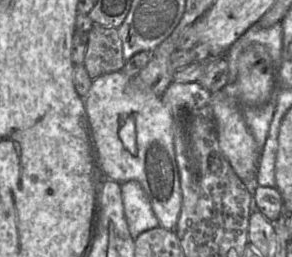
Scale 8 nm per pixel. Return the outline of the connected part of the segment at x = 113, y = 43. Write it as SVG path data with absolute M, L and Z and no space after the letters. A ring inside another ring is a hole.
M93 24L88 31L83 62L89 77L93 80L103 74L120 71L125 63L117 28Z

